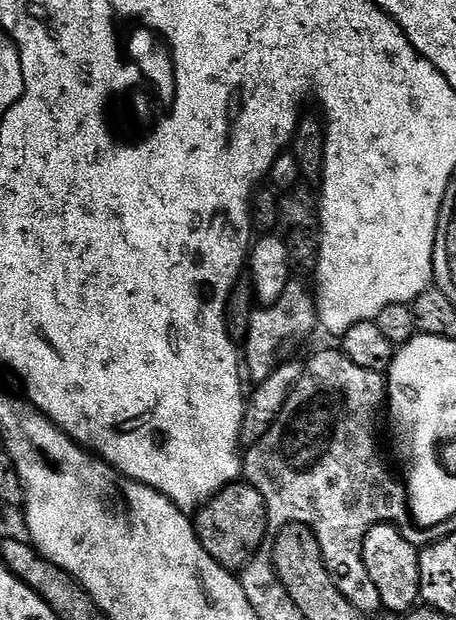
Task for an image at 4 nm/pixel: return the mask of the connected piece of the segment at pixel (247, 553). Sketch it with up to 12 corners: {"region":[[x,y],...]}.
{"region":[[251,482],[224,487],[195,516],[223,567],[261,554],[268,503]]}

